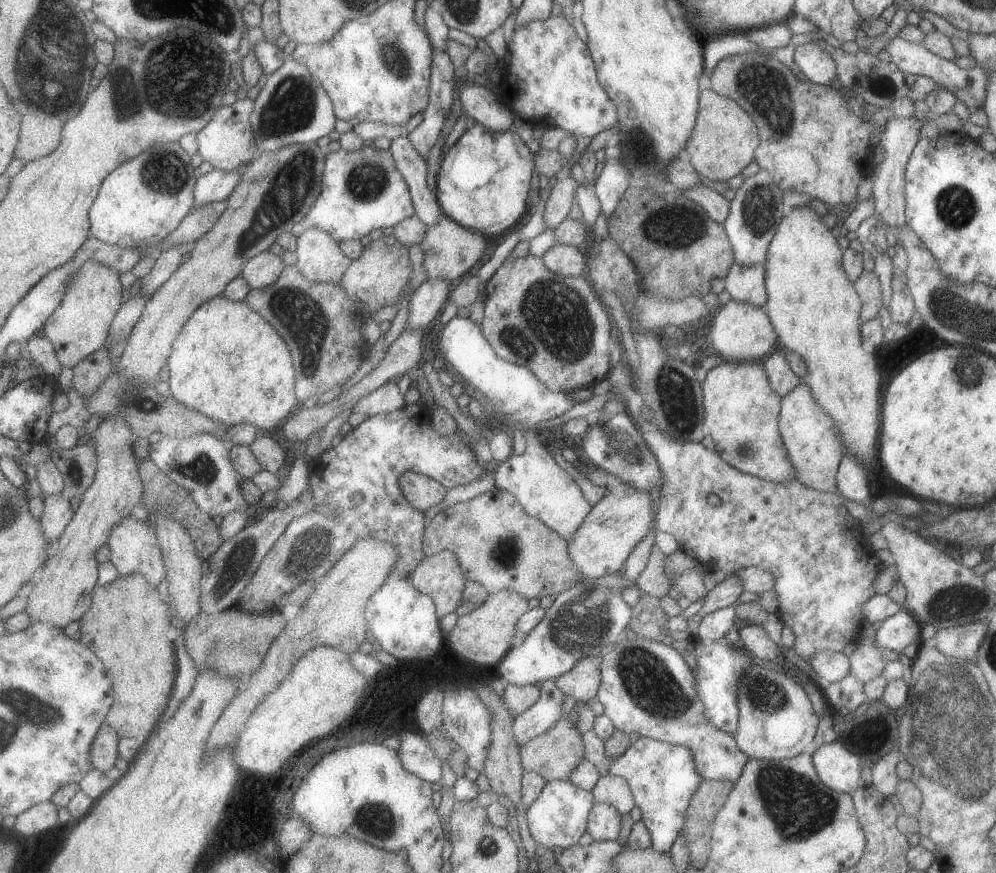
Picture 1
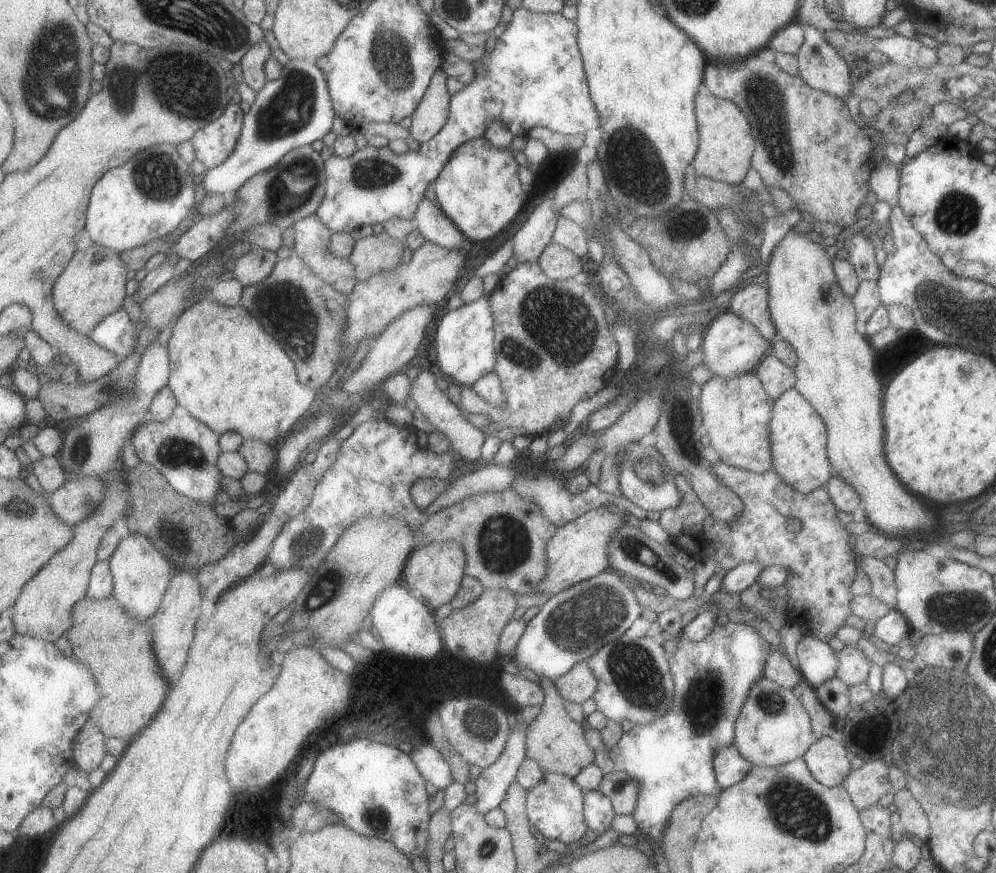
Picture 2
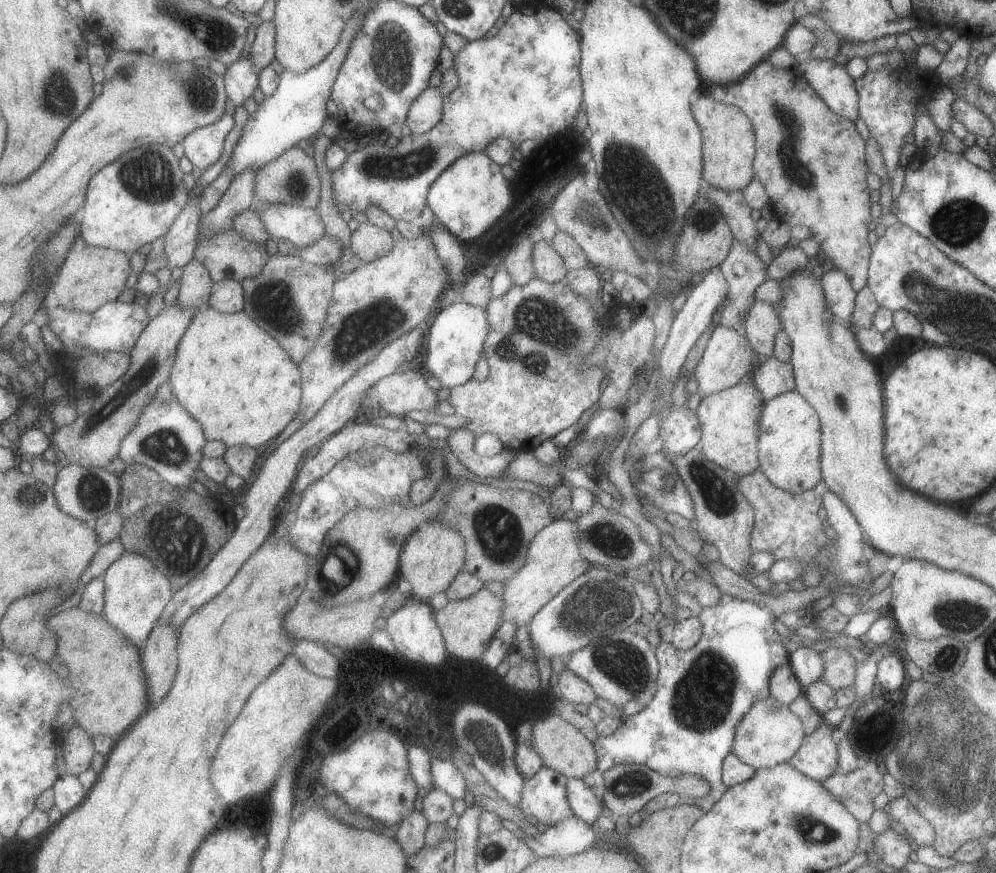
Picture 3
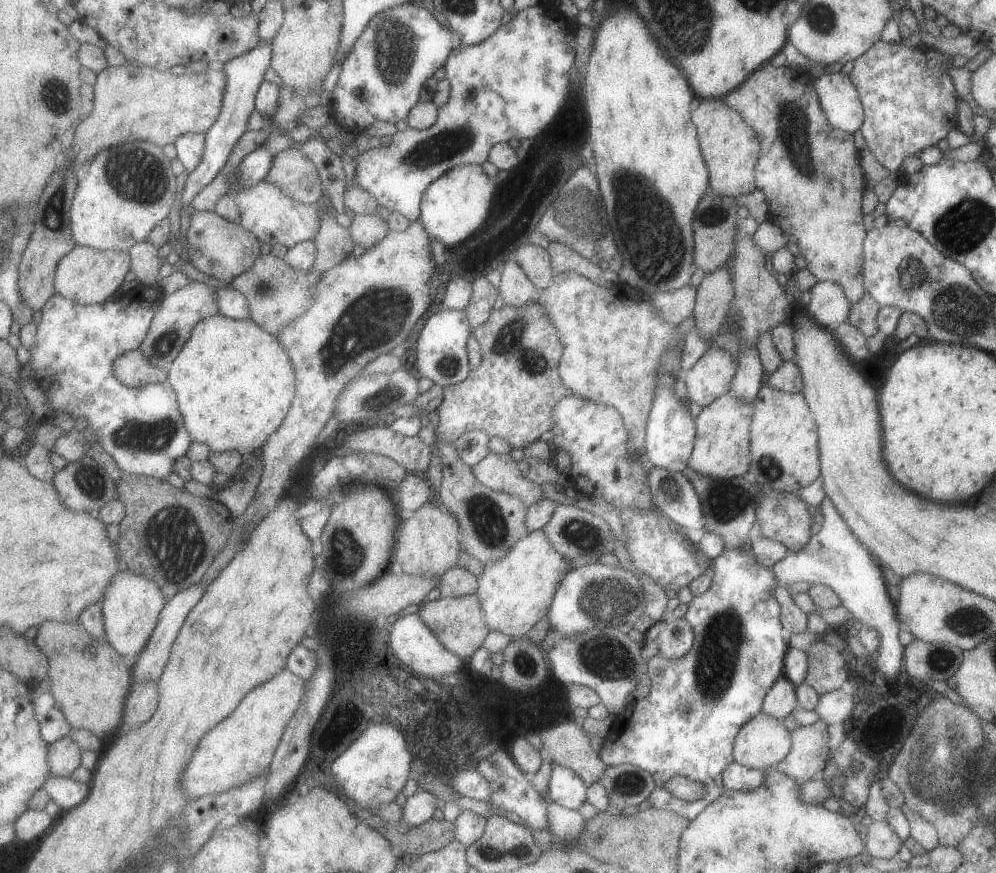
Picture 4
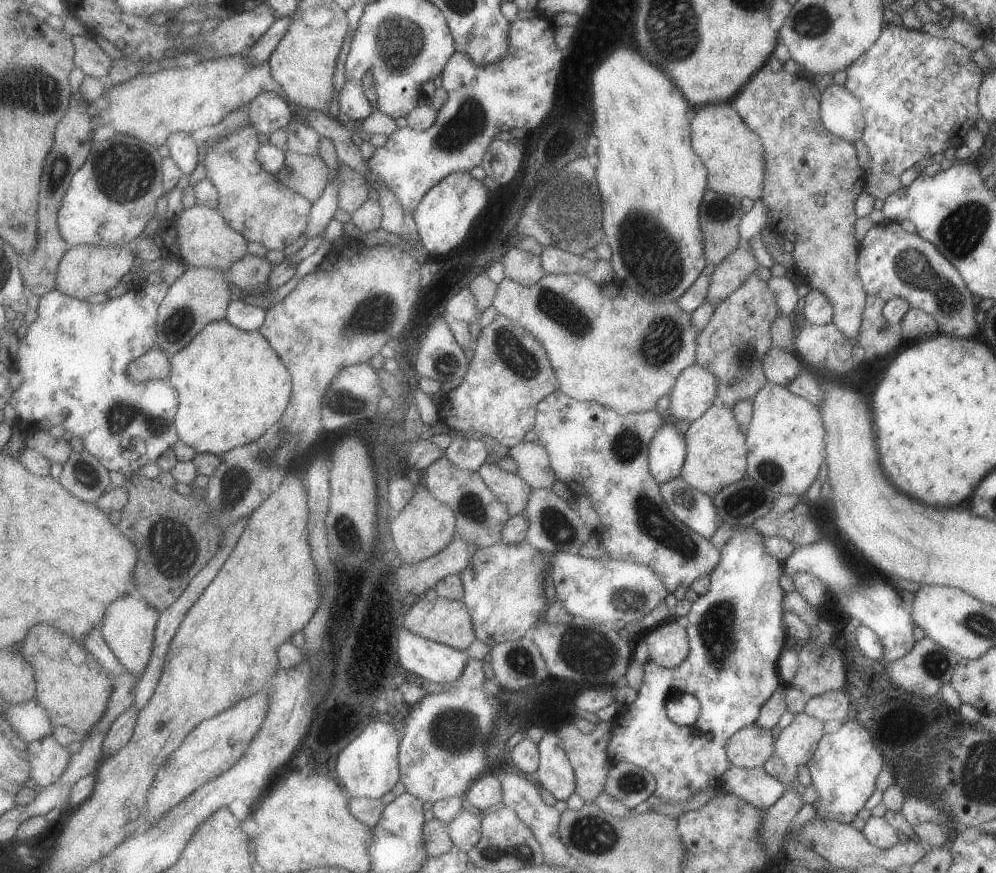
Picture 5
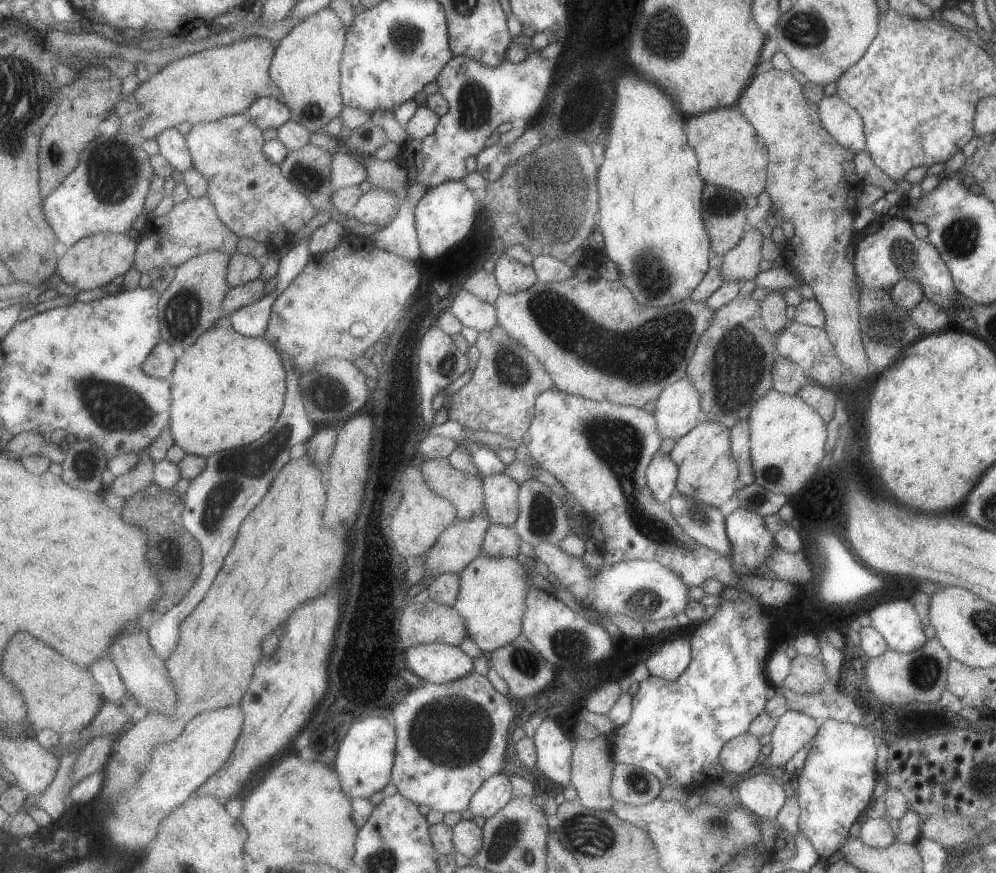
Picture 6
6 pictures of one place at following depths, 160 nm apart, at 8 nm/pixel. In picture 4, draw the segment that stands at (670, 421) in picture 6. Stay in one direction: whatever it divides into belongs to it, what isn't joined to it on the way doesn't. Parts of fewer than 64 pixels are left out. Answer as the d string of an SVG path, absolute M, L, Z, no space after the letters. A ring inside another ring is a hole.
M715 344L709 345L703 356L689 370L681 374L686 388L684 402L686 404L694 403L701 408L708 406L715 398L728 393L735 370L736 362L733 362L733 358L727 350L721 350Z

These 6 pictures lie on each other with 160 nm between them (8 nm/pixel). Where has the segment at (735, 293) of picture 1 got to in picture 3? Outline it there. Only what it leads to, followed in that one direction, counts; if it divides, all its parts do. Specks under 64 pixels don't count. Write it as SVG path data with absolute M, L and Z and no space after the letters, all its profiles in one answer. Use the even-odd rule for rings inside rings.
M754 300L742 316L744 335L760 359L772 355L774 338L780 329L772 306L766 301Z

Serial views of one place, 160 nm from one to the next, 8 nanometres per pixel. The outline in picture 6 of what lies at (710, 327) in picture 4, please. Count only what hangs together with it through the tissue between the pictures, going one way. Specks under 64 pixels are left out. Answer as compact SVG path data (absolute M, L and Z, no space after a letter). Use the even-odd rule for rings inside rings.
M751 225L744 228L741 240L723 255L719 272L725 282L736 281L748 285L760 271L762 234Z

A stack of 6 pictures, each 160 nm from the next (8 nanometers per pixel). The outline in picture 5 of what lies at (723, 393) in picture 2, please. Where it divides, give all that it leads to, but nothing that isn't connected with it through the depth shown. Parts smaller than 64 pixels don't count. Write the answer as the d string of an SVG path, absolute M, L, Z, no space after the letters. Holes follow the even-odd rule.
M711 405L699 418L692 420L684 433L686 455L680 470L680 477L693 489L712 497L720 488L746 477L746 433L734 419L731 407Z

